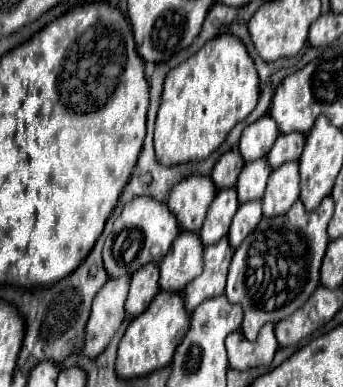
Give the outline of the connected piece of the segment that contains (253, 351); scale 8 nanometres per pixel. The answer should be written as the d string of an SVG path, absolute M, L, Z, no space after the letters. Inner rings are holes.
M265 324L261 328L257 340L253 340L253 342L245 340L245 336L241 336L241 332L235 330L227 336L225 346L227 346L229 364L231 364L231 368L237 368L237 370L269 366L273 360L273 354L279 348L273 324Z

